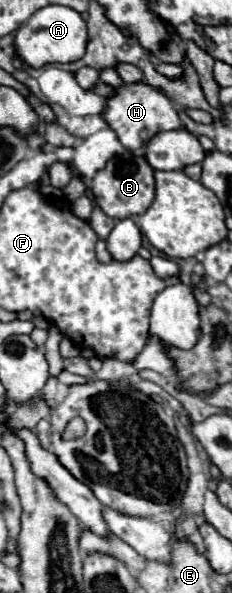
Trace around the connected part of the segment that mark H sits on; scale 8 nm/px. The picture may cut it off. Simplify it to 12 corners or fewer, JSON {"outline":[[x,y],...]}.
{"outline":[[147,83],[119,87],[103,119],[131,151],[181,127]]}

